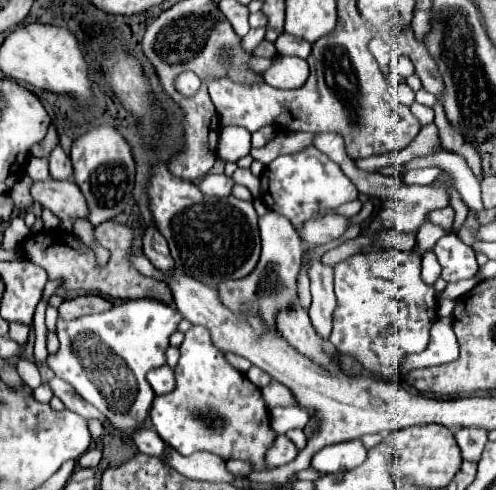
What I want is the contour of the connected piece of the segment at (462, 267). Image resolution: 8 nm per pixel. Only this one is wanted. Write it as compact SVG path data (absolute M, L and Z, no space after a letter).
M457 235L441 237L431 251L437 255L437 261L441 265L441 277L445 281L471 279L479 269L475 251L465 245Z

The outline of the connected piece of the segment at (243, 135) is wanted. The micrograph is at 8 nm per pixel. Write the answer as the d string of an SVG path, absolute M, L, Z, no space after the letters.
M229 127L221 129L219 133L219 147L217 157L223 161L237 161L247 155L251 149L251 133L243 127Z

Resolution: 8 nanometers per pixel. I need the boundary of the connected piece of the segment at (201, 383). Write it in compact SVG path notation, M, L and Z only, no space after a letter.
M195 325L187 331L179 349L177 389L171 395L157 395L149 413L159 437L181 455L209 451L225 461L249 461L257 471L261 471L265 467L265 451L275 439L261 391L223 359L223 353L213 345L205 327Z

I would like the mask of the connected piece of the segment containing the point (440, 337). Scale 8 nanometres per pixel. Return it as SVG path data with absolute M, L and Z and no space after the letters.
M441 317L433 329L431 329L431 339L425 351L417 353L417 355L409 355L409 359L405 359L403 363L403 371L401 377L411 371L413 367L431 367L431 365L441 365L447 361L453 361L459 353L457 349L457 341L453 329L453 319L451 317Z

